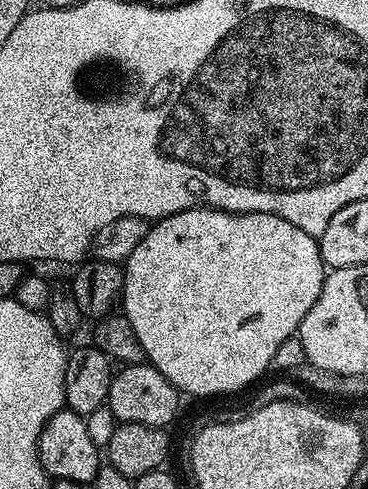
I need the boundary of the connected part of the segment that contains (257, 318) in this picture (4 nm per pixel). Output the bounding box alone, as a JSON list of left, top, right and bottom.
[120,205,328,397]

